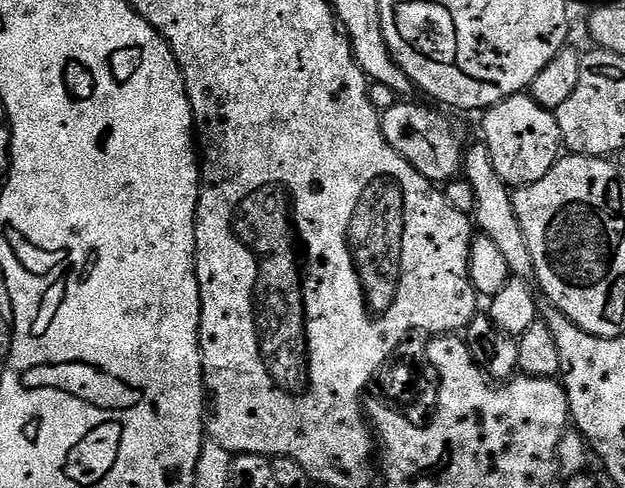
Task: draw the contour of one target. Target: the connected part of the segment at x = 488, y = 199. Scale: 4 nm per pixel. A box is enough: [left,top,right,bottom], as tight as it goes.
[462,143,534,278]

